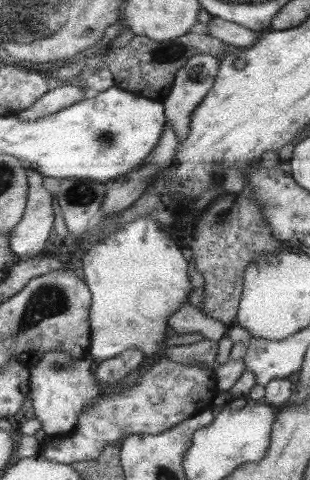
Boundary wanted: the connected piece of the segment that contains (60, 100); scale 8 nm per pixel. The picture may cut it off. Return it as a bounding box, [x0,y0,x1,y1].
[17,84,84,121]

